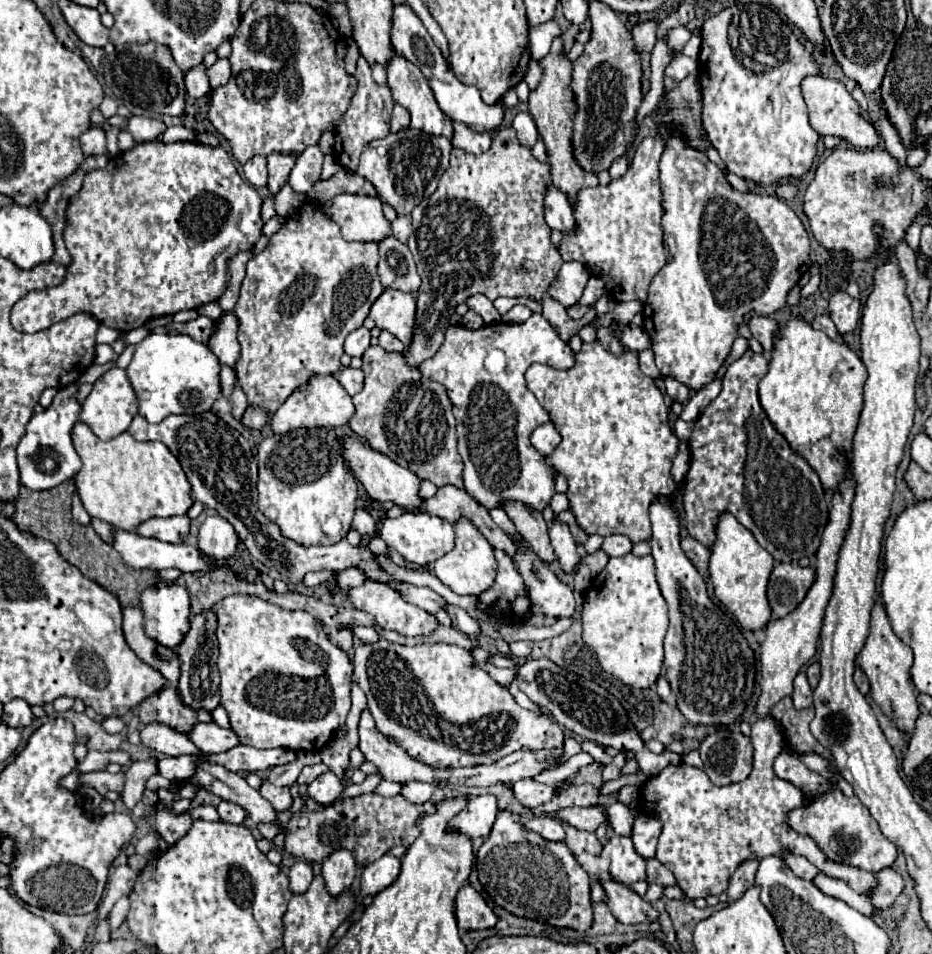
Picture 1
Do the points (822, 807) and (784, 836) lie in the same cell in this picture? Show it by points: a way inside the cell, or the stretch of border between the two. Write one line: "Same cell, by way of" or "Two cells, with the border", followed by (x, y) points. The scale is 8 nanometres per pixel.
Two cells, with the border (808, 799), (806, 806), (791, 810), (787, 814), (787, 824), (790, 824), (790, 827), (795, 832), (812, 837), (826, 855)

